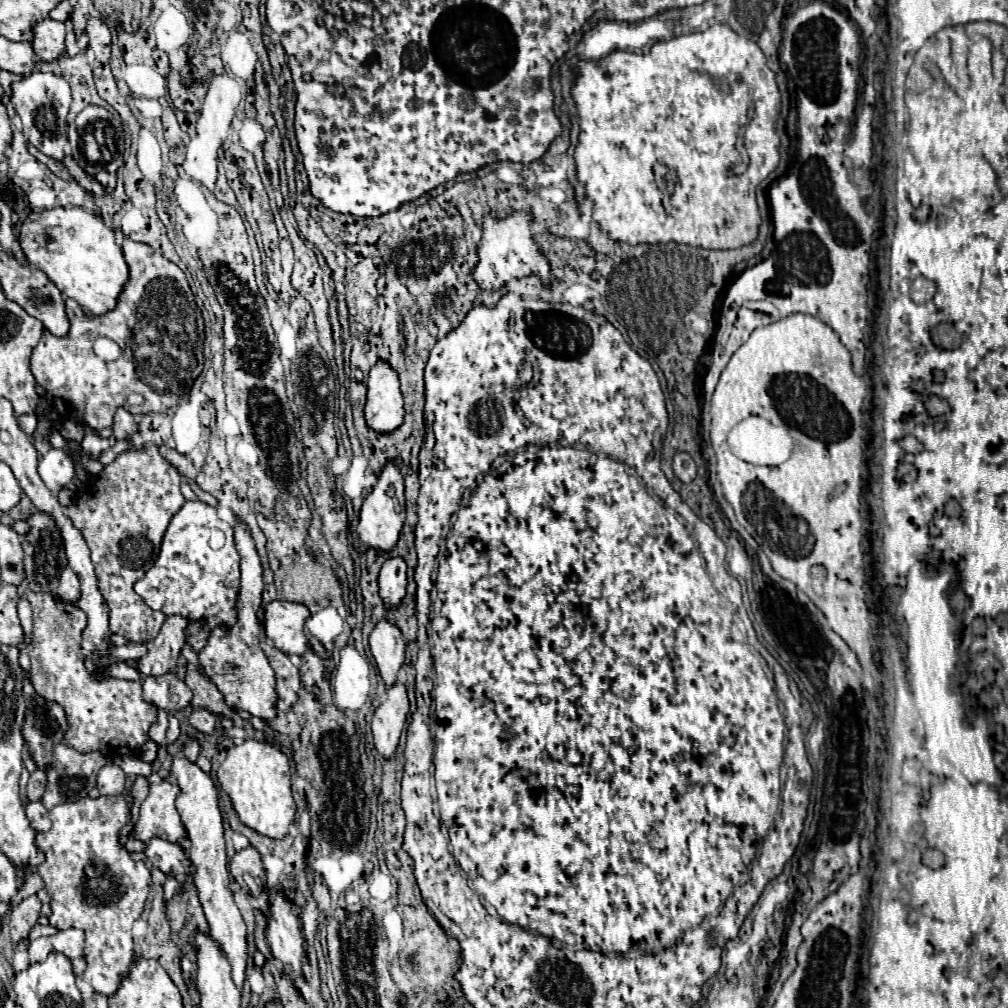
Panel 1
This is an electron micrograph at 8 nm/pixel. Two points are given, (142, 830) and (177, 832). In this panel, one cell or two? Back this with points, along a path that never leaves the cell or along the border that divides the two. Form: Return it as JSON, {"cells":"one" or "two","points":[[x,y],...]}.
{"cells":"one","points":[[173,829]]}

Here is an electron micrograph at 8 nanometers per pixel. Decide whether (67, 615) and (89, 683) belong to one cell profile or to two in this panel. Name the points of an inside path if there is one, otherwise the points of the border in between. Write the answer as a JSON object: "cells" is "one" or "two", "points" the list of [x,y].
{"cells":"one","points":[[75,677]]}

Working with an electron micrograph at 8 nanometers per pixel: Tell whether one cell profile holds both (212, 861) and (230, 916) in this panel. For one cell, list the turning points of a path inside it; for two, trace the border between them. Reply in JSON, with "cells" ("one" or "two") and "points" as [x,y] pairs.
{"cells":"one","points":[[219,889]]}

